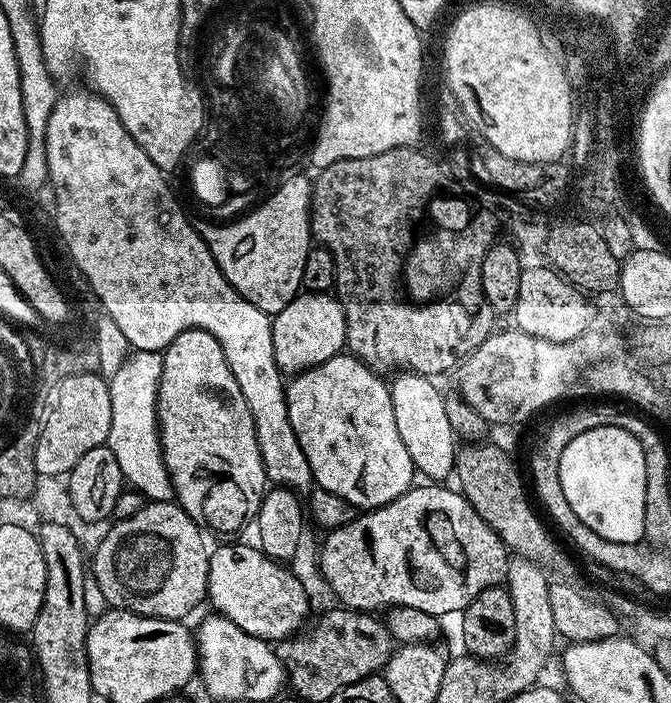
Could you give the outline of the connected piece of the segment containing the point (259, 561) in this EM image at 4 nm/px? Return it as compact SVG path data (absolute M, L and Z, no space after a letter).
M224 544L221 548L213 547L208 558L208 595L207 603L213 604L215 611L222 614L234 626L246 630L269 642L287 640L305 627L304 619L308 616L308 592L304 584L279 560L271 560L259 547L251 548L248 544Z

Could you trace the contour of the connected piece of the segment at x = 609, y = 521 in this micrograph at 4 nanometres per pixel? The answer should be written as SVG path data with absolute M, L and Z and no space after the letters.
M612 425L586 430L562 451L560 476L571 509L594 534L623 544L639 545L644 540L647 478L638 438Z

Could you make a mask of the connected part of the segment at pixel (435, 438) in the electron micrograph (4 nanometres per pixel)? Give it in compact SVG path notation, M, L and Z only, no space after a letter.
M401 371L391 381L391 404L394 406L395 425L402 437L403 445L410 453L413 467L432 482L440 482L451 477L455 469L458 444L450 418L446 415L445 395L439 391L431 377L417 372Z

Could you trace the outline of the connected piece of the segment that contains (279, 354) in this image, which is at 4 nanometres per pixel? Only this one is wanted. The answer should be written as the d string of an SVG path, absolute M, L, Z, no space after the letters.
M326 292L297 294L286 307L272 316L274 358L281 373L295 374L318 366L345 351L346 314L339 299Z

